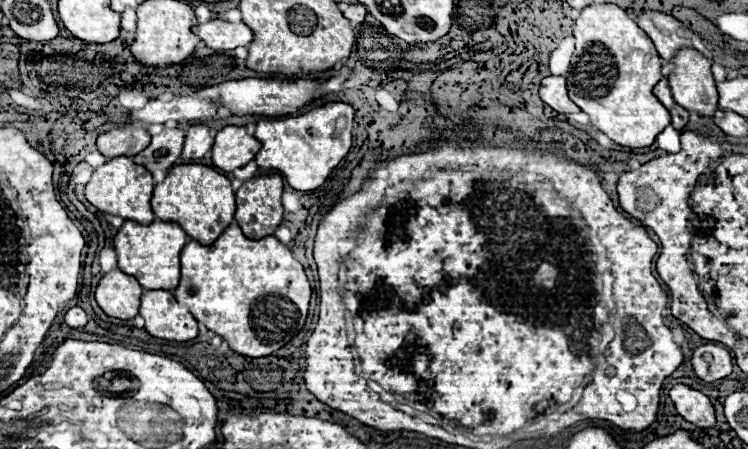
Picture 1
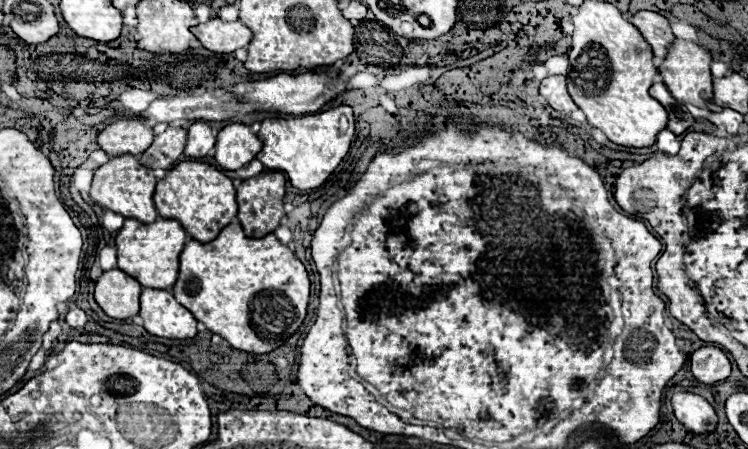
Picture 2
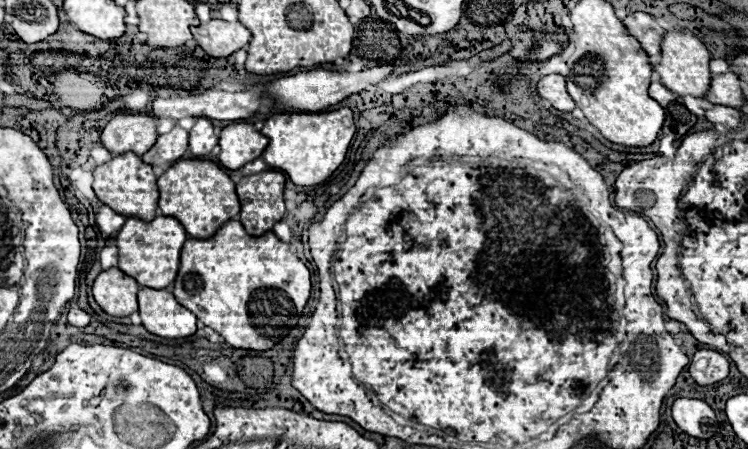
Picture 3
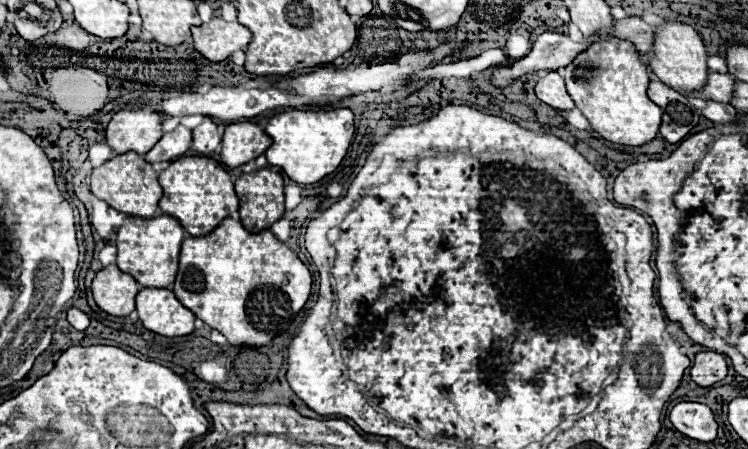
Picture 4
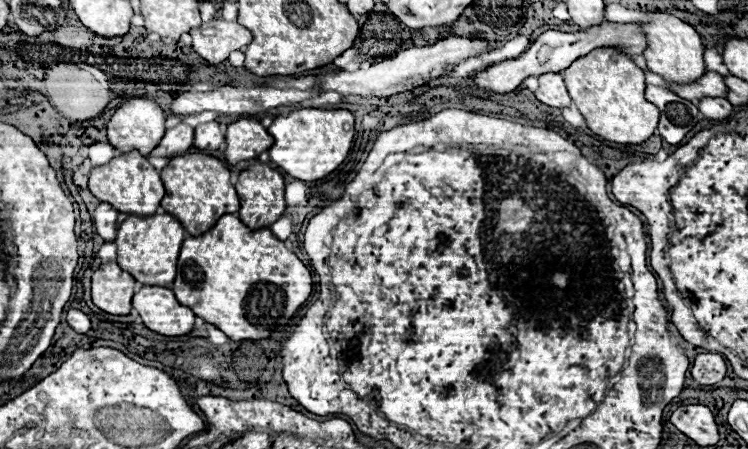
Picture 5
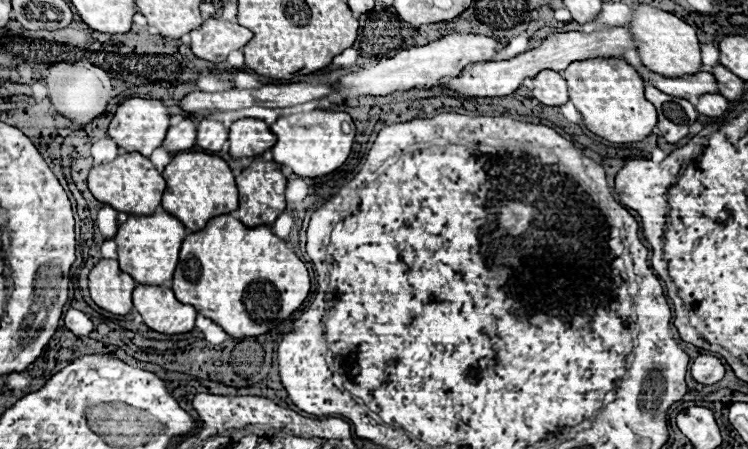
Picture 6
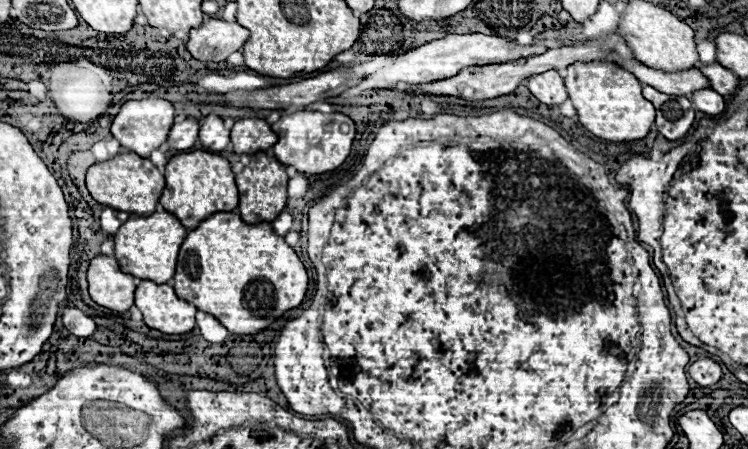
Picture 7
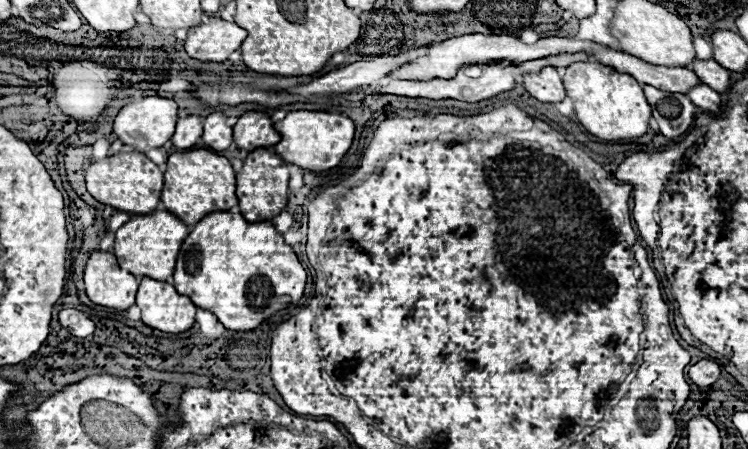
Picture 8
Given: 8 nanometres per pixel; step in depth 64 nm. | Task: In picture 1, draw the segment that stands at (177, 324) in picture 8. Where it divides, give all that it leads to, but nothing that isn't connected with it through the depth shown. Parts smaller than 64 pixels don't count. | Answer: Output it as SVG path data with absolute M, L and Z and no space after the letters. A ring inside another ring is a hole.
M148 290L142 294L140 316L146 320L146 332L156 338L186 342L198 336L198 322L168 290Z

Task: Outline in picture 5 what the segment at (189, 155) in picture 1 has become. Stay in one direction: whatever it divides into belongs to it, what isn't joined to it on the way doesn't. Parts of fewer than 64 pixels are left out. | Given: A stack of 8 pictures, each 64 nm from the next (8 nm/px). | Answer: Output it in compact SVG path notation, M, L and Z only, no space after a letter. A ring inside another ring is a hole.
M206 122L194 128L194 146L198 150L212 152L212 150L218 150L222 142L224 142L224 134L220 132L218 122Z

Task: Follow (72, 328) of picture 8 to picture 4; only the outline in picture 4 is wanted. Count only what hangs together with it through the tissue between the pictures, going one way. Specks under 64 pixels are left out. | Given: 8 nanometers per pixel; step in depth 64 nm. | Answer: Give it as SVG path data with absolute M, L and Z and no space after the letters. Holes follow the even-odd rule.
M70 308L68 310L68 322L76 328L76 330L86 330L88 328L88 324L90 324L90 320L88 320L88 314L84 314L82 310L78 310L78 308Z

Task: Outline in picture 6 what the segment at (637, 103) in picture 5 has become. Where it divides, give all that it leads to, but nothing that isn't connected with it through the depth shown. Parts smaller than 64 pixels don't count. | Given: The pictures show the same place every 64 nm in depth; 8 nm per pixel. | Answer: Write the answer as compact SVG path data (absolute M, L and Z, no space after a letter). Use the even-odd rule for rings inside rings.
M588 58L572 62L562 76L568 82L570 100L580 110L584 124L596 136L610 142L640 142L652 134L658 122L656 108L644 98L642 76L622 58Z

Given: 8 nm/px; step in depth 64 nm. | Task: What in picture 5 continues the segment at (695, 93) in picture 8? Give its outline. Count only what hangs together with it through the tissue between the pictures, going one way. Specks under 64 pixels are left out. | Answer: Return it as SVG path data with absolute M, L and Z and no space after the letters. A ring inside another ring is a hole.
M702 98L700 100L700 112L704 118L712 118L712 120L728 120L728 116L732 114L732 104L726 98Z

